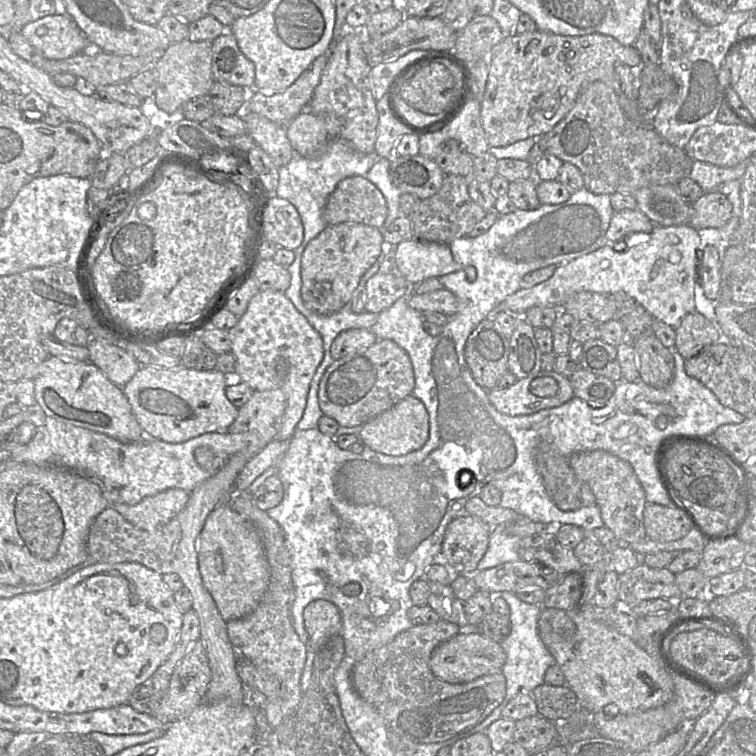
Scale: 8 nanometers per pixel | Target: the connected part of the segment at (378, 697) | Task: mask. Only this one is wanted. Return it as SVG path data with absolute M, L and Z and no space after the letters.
M443 619L431 624L412 626L391 642L369 653L353 667L351 680L354 689L375 708L395 733L421 744L447 741L480 724L503 702L506 696L506 679L501 672L459 684L444 682L432 673L429 662L433 651L460 630L457 624Z

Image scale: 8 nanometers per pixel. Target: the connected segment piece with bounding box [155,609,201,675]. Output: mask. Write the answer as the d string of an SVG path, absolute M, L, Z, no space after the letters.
M194 610L184 613L182 627L175 648L155 674L171 675L189 648L200 639L200 622Z

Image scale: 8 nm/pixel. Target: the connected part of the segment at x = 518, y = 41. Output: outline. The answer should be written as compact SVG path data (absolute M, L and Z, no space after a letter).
M539 29L505 34L488 57L488 79L481 103L481 122L489 147L505 147L527 138L544 136L574 107L585 85L598 80L615 80L617 64L640 67L641 57L634 46L625 46L608 35L571 36Z

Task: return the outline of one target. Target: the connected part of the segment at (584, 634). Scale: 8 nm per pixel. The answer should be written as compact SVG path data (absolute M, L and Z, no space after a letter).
M542 607L538 633L562 670L566 685L575 692L578 707L591 715L604 712L609 704L616 705L618 713L622 714L646 711L669 702L673 697L671 674L658 658L614 628L586 617L580 608Z

